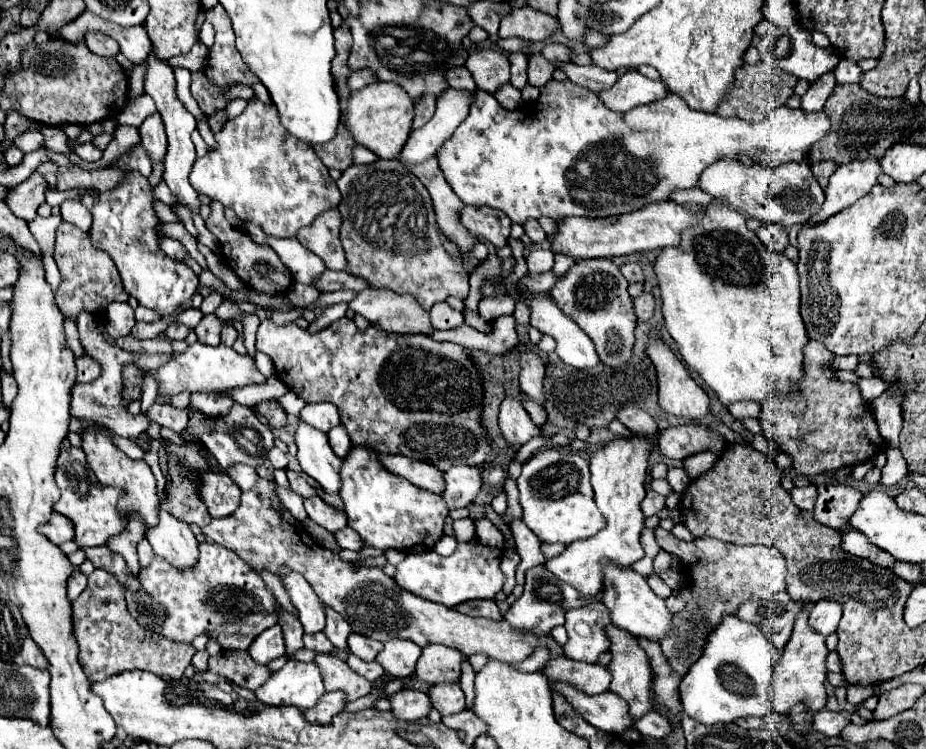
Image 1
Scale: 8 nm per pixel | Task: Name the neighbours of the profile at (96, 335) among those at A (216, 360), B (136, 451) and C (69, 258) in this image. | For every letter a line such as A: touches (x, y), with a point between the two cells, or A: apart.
A: touches (162, 364)
B: touches (121, 436)
C: touches (86, 311)

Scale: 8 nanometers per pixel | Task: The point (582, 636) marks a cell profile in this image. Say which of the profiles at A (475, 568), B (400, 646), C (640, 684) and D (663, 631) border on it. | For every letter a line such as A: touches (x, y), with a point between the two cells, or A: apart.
A: apart
B: apart
C: touches (608, 637)
D: touches (609, 611)

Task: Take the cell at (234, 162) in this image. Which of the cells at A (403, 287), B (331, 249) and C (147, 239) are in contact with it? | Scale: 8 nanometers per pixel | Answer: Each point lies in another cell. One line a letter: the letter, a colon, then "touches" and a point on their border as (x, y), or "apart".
A: touches (340, 193)
B: touches (315, 221)
C: apart

